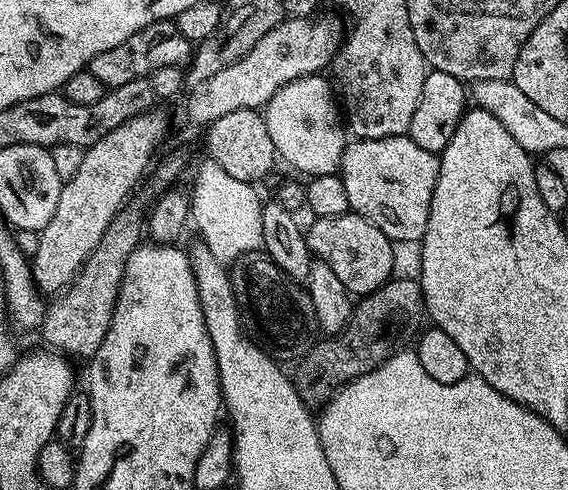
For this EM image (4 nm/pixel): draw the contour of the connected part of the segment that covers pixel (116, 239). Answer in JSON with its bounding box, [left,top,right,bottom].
[40,219,144,358]

